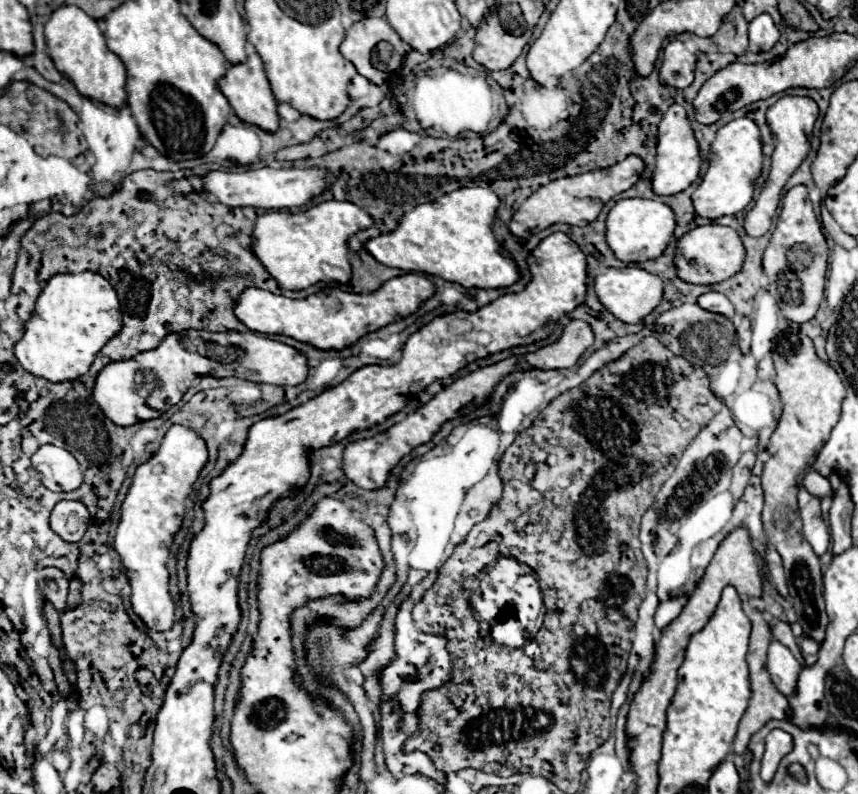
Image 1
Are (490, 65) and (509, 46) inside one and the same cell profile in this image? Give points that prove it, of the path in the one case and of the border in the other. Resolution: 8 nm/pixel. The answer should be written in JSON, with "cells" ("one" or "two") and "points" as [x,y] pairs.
{"cells":"one","points":[[503,59]]}

